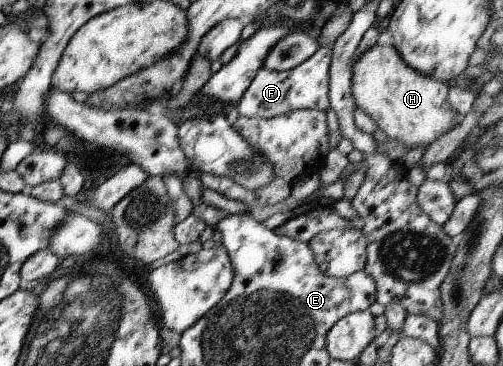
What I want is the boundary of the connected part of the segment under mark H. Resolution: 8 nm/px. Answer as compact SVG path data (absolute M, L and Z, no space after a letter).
M372 45L351 63L350 69L350 93L355 107L366 113L389 139L402 141L410 149L426 149L459 122L446 101L449 83L434 81L410 69L391 45Z

